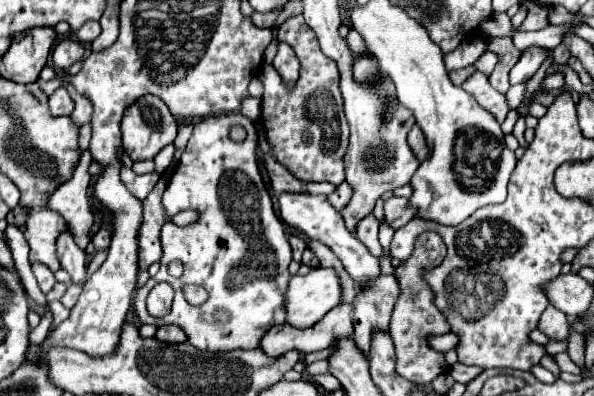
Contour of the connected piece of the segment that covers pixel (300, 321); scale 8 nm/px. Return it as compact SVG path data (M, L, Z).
M319 267L307 275L293 275L285 293L285 323L295 329L313 327L339 301L341 287L335 269Z

